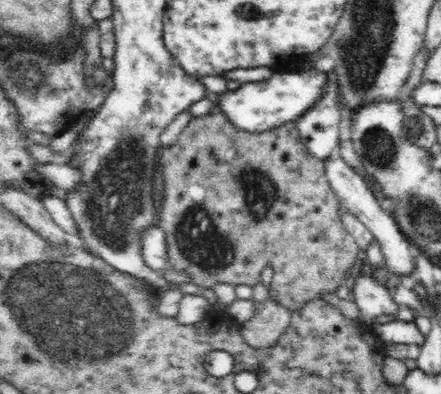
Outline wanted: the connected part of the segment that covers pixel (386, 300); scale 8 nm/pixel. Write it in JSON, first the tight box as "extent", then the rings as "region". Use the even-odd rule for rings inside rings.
{"extent":[353,274,399,323],"region":[[[365,274],[355,280],[353,300],[368,323],[381,315],[397,316],[399,313],[399,305],[393,300],[392,291]]]}

